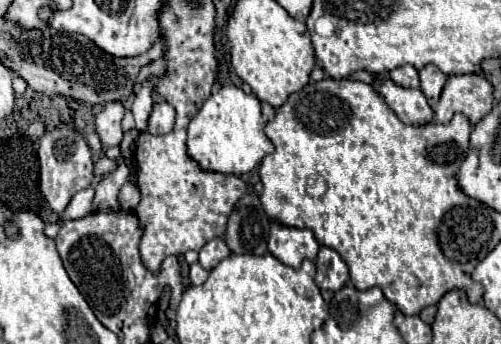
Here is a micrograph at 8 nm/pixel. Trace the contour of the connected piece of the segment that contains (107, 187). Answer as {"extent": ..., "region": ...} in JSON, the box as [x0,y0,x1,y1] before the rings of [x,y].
{"extent":[93,163,129,211],"region":[[[117,163],[115,171],[101,175],[101,181],[95,187],[93,209],[95,211],[121,211],[117,203],[117,195],[123,183],[129,181],[129,167],[125,163]]]}

